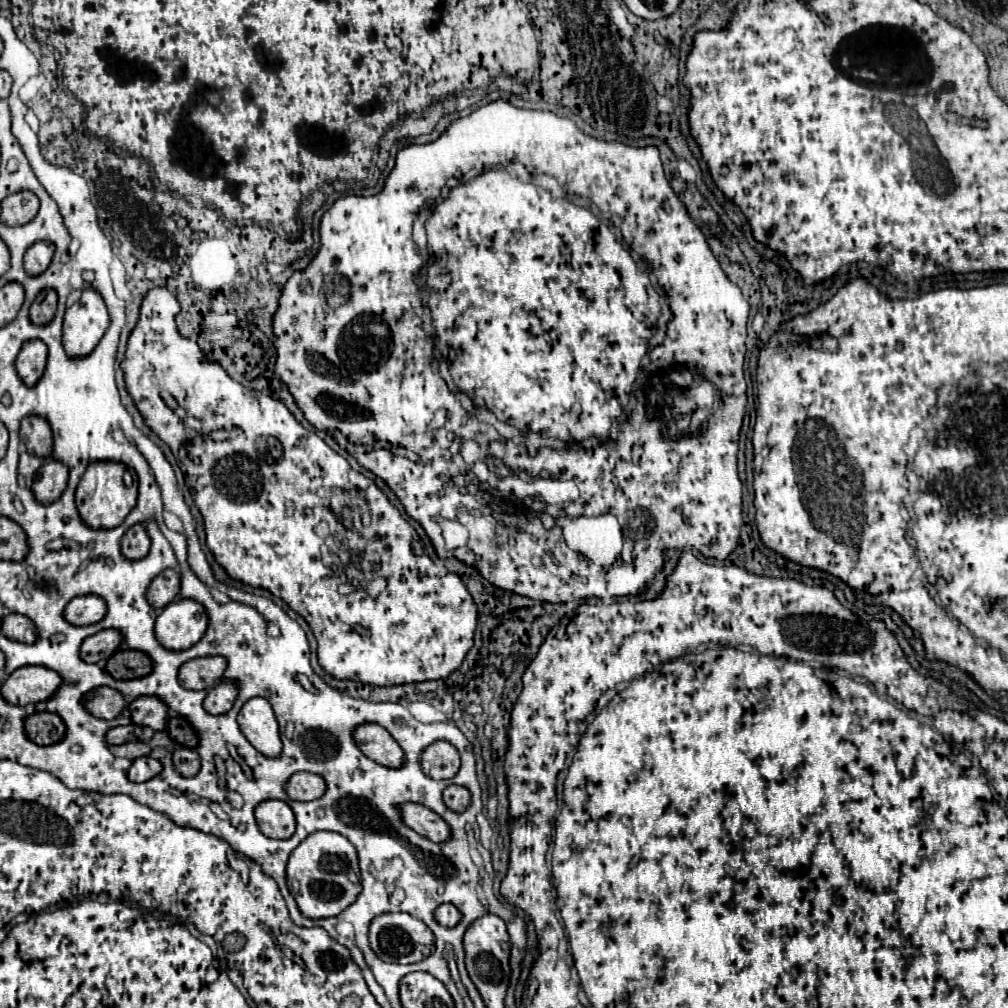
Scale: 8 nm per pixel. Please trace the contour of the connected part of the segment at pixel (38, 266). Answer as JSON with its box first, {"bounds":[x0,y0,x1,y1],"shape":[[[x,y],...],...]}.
{"bounds":[24,242,54,276],"shape":[[[36,242],[34,246],[30,246],[24,254],[26,274],[32,274],[32,276],[42,274],[50,266],[52,256],[54,256],[54,246],[50,242]]]}

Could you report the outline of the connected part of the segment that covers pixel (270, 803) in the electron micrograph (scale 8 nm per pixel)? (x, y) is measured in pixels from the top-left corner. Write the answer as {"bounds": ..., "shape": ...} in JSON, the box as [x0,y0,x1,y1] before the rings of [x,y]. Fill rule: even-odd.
{"bounds":[254,800,296,838],"shape":[[[264,800],[254,810],[260,832],[268,838],[290,838],[296,830],[296,818],[282,800]]]}

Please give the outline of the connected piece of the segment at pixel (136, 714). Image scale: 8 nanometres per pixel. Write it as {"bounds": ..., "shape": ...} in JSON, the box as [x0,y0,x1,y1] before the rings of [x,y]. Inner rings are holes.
{"bounds":[128,696,168,730],"shape":[[[140,696],[128,706],[130,718],[138,726],[150,726],[152,730],[164,730],[168,706],[154,696]]]}

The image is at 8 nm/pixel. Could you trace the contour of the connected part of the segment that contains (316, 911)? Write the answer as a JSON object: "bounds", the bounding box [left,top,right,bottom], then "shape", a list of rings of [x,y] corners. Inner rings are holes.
{"bounds":[286,832,362,918],"shape":[[[312,832],[308,834],[298,848],[290,854],[288,866],[286,866],[288,880],[298,880],[300,888],[296,894],[296,904],[306,918],[328,918],[338,916],[342,910],[346,910],[356,896],[362,890],[360,884],[360,870],[358,870],[358,858],[356,848],[348,838],[344,838],[338,832]]]}

